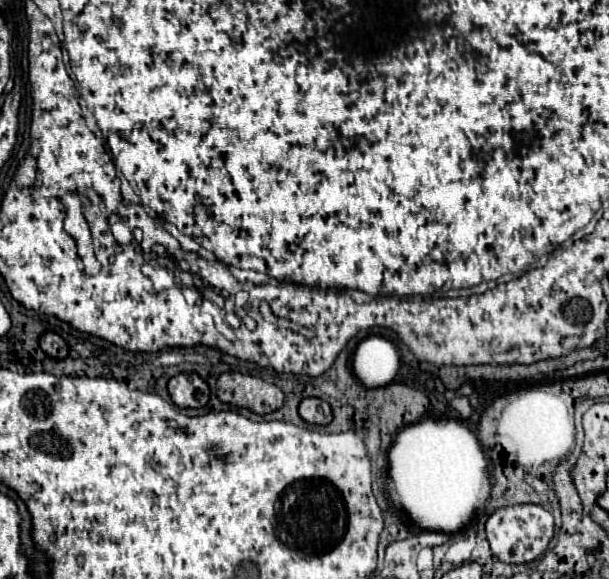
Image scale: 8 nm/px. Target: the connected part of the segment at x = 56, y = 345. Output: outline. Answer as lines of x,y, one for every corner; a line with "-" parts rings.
45,333
39,343
41,343
41,349
53,359
65,359
69,353
67,343
57,333

